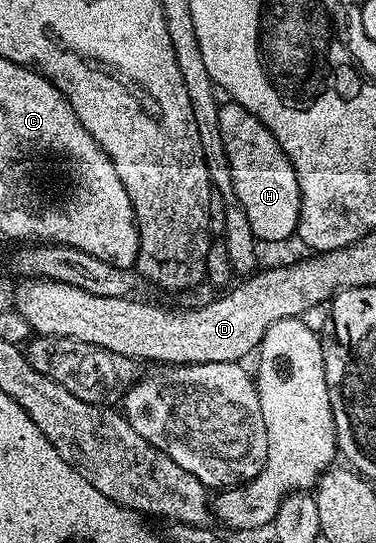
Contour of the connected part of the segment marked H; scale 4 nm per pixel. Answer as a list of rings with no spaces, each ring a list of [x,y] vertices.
[[[224,102],[219,109],[221,117],[221,141],[225,141],[225,154],[229,156],[229,173],[233,173],[233,199],[241,209],[245,209],[245,217],[249,217],[249,229],[253,229],[256,240],[267,243],[283,243],[294,236],[299,229],[299,210],[301,209],[301,193],[297,185],[297,173],[281,145],[277,145],[277,137],[249,113],[240,103]]]

